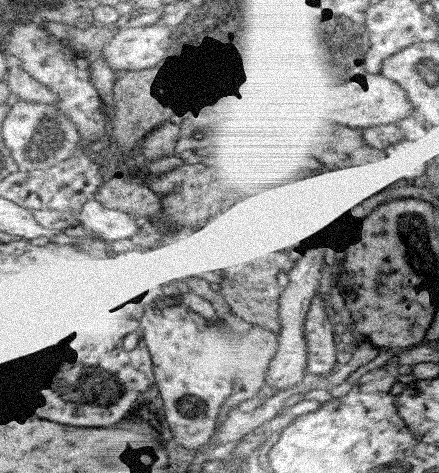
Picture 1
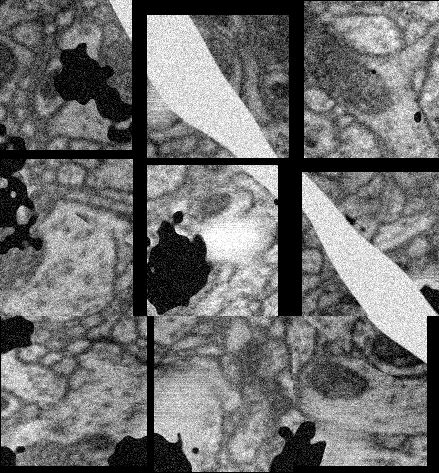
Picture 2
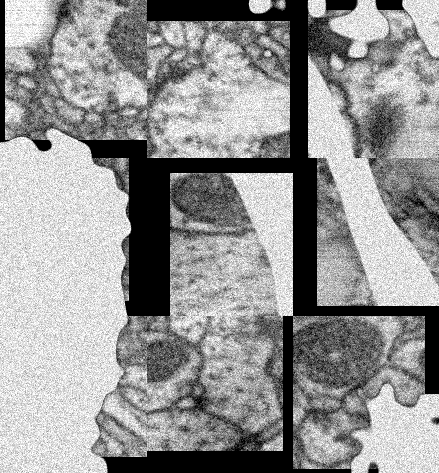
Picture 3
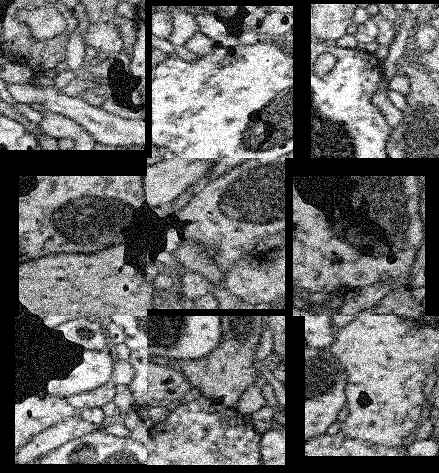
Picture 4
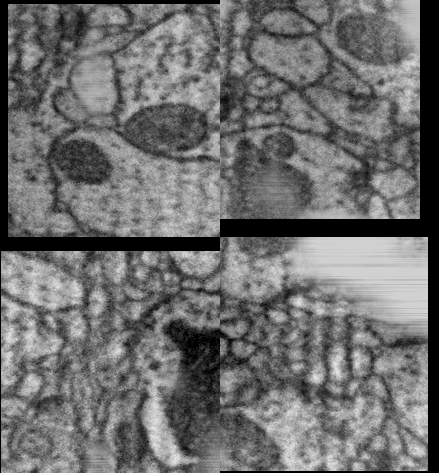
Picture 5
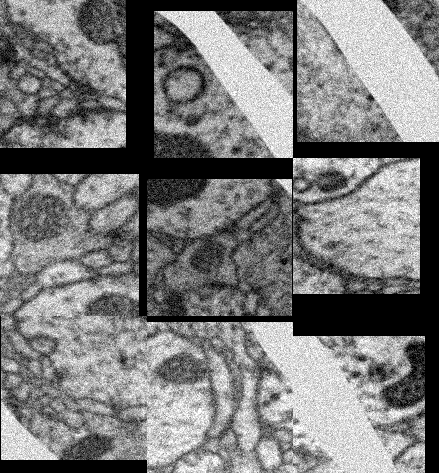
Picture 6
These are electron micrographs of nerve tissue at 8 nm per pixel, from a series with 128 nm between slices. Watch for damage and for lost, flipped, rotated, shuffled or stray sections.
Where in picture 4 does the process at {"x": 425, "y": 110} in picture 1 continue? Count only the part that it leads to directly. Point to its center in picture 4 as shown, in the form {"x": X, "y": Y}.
{"x": 81, "y": 334}

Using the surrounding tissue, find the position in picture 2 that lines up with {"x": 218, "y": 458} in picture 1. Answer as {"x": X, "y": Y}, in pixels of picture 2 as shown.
{"x": 286, "y": 400}

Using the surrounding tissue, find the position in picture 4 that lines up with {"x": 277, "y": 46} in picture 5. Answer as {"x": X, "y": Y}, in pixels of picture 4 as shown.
{"x": 89, "y": 354}

